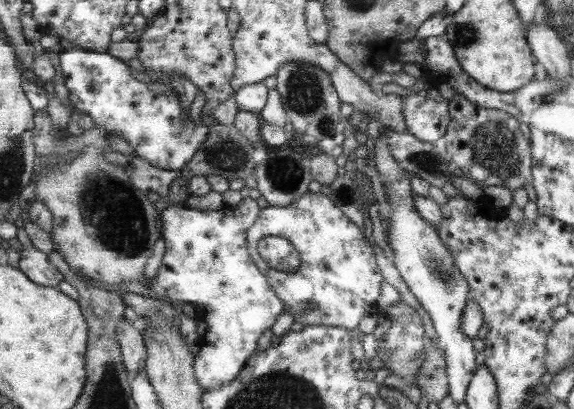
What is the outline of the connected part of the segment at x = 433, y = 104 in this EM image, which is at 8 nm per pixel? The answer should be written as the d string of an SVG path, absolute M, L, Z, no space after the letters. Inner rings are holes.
M435 86L403 98L402 103L406 132L415 139L431 143L445 135L450 121L448 100L437 92Z

